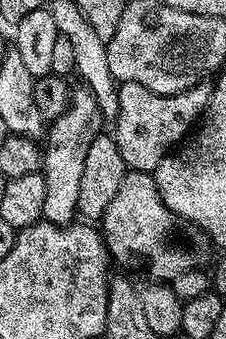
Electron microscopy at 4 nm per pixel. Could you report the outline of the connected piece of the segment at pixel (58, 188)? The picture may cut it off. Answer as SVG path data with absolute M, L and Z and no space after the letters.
M73 89L72 102L66 108L66 112L62 112L62 116L50 123L42 142L42 173L46 180L46 201L42 204L43 221L52 222L56 226L73 225L77 217L78 191L82 181L82 167L86 164L86 151L101 134L100 125L100 109L94 96L89 90Z

